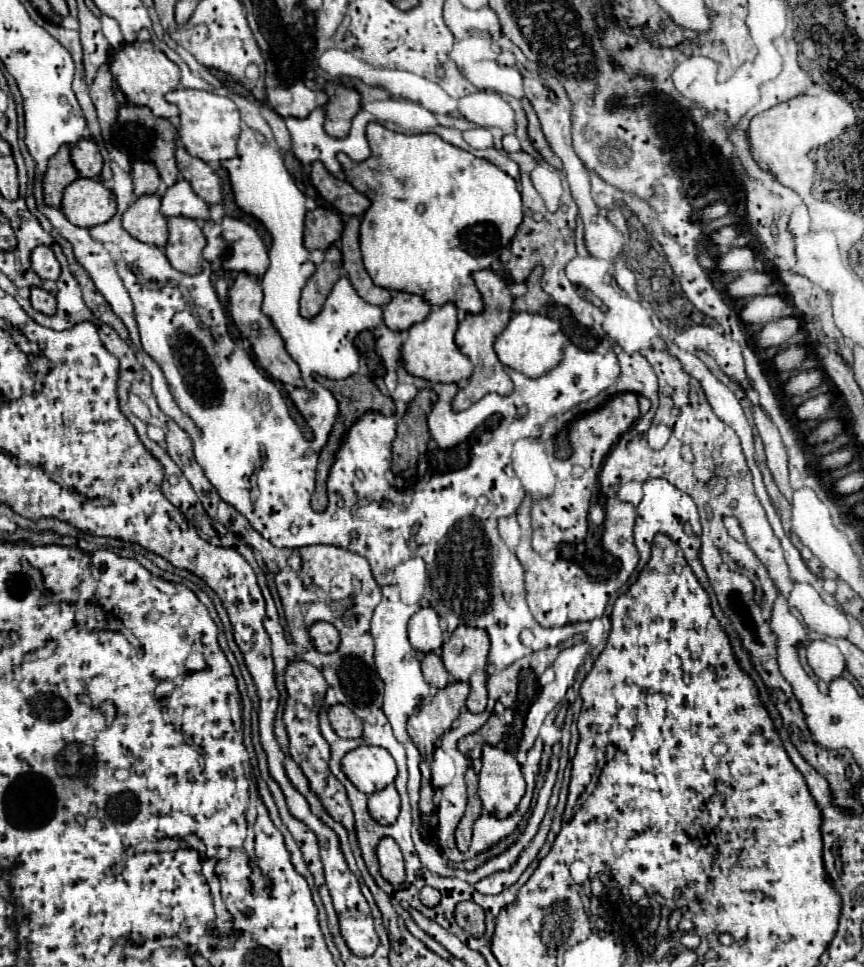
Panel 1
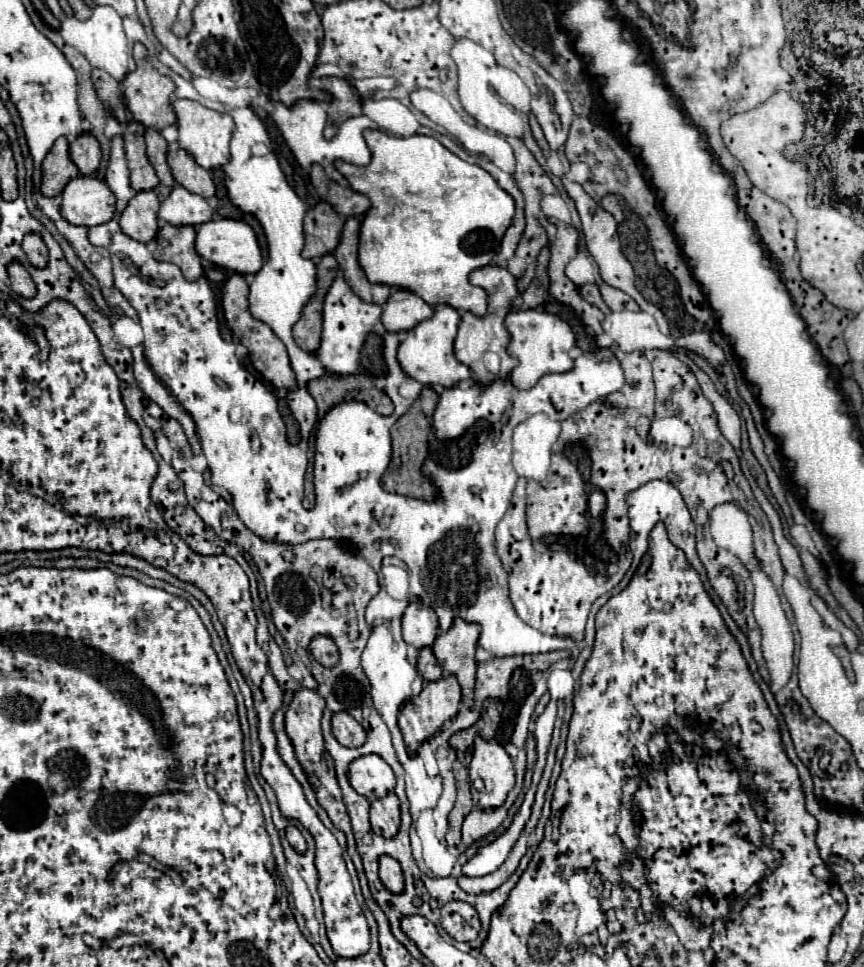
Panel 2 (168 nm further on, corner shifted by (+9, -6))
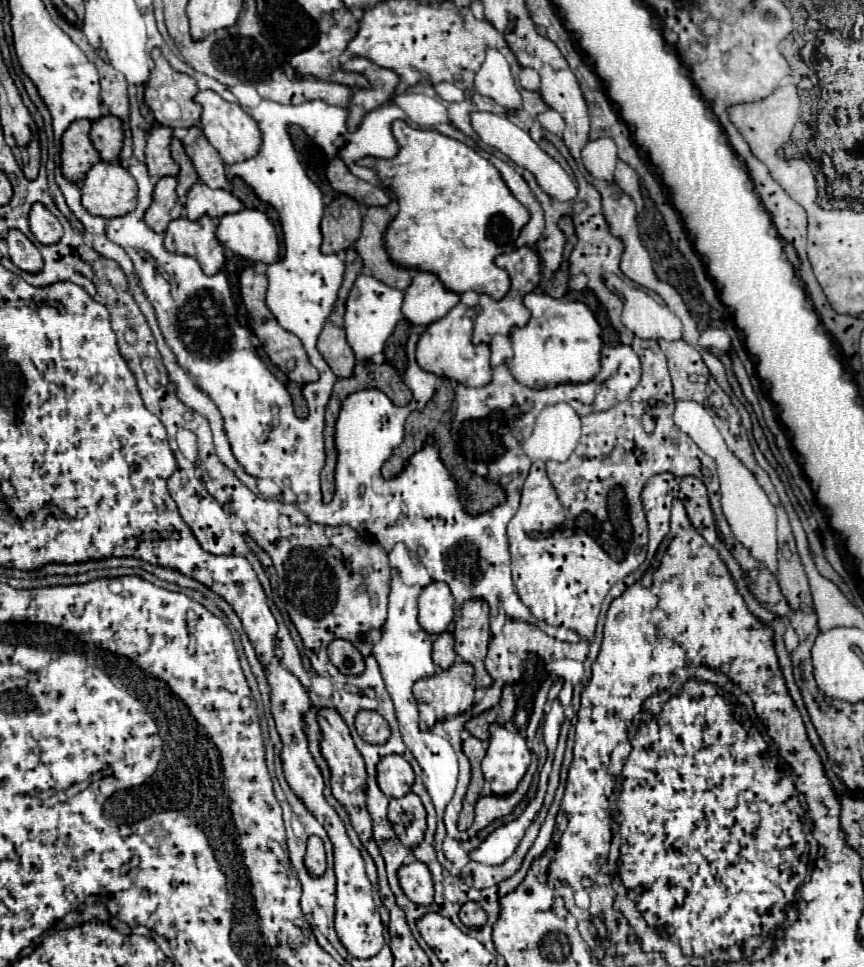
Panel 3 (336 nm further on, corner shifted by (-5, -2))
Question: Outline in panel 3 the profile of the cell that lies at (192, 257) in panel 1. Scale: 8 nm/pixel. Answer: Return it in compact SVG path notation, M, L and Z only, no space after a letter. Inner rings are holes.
M209 216L195 222L187 218L173 220L165 230L165 248L195 258L207 276L217 274L225 266L225 254L215 238L215 224Z

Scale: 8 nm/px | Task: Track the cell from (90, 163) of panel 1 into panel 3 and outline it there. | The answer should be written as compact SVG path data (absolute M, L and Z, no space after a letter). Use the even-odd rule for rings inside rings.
M103 116L93 122L91 128L91 142L99 152L101 160L113 162L117 160L121 146L123 146L123 130L121 122L115 116Z

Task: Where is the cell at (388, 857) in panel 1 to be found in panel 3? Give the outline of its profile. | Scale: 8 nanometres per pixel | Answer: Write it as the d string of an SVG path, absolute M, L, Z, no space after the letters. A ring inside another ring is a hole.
M423 862L403 864L397 872L399 884L409 900L429 906L433 902L433 880Z

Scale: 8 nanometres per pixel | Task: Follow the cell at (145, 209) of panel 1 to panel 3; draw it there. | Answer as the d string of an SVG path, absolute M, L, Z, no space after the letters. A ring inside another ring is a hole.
M161 178L153 190L153 202L145 212L145 224L153 232L165 232L173 220L173 210L179 208L179 198L175 194L177 178Z

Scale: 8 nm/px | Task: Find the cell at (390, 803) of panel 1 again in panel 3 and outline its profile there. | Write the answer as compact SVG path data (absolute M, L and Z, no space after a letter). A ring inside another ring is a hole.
M409 792L403 798L391 798L389 802L389 822L395 834L407 848L415 848L425 834L425 808L417 794Z

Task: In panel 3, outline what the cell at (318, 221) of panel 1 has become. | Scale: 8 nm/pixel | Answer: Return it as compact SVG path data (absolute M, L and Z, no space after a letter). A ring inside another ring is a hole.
M341 196L335 198L323 214L321 232L323 232L323 254L337 254L347 248L359 238L361 230L361 206L355 198Z

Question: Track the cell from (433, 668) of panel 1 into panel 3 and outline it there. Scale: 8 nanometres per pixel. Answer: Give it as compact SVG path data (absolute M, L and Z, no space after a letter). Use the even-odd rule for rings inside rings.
M449 632L439 634L437 640L433 642L433 662L435 662L439 668L447 670L447 668L453 666L455 658L457 658L457 654L455 654L455 650L453 650L453 636L451 636Z

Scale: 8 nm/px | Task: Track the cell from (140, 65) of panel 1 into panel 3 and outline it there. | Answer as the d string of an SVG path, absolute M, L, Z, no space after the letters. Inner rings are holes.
M155 48L151 52L151 56L155 62L155 68L151 70L151 76L145 84L145 104L149 106L149 110L153 112L157 122L161 122L165 126L171 126L171 128L195 126L201 116L201 106L193 102L193 96L199 92L195 80L187 74L173 70L169 66L169 62L161 56L159 48ZM165 100L175 100L181 106L181 112L183 112L181 120L167 122L161 118L161 106Z

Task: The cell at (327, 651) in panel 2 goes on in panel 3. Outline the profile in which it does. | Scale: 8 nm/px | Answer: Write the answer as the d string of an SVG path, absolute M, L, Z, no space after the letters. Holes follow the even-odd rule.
M333 640L327 648L329 652L329 658L331 662L347 676L359 676L363 670L365 670L365 664L363 664L363 656L361 652L347 640Z

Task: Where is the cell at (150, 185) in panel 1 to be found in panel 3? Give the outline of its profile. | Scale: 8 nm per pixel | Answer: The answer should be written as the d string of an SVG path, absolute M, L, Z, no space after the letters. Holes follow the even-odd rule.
M153 124L151 132L147 136L145 156L147 156L149 174L155 178L177 176L177 172L179 172L179 166L173 162L173 158L169 154L169 144L171 144L171 128Z

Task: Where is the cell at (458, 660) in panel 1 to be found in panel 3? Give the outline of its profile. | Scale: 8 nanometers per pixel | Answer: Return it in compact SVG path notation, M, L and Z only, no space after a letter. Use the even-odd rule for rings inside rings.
M467 600L463 604L463 614L453 630L455 652L475 668L475 688L489 688L491 676L487 674L483 660L487 656L487 646L491 640L489 630L489 606L479 600Z

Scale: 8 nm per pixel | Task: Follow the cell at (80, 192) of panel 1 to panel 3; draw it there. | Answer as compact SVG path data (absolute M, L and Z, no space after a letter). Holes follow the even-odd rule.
M97 162L85 176L81 204L93 216L113 218L135 210L137 184L121 164Z

